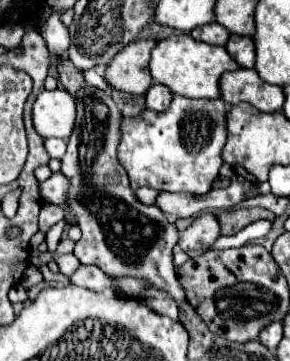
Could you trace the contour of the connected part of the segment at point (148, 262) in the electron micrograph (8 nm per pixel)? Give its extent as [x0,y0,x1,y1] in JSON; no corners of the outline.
[61,86,187,306]

